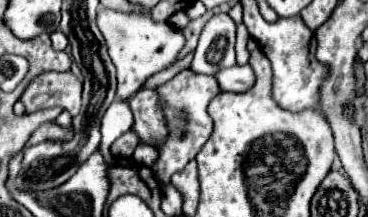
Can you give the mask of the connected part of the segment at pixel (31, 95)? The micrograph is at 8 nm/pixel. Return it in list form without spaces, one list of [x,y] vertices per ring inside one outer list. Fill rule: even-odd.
[[[42,73],[38,75],[20,97],[26,113],[46,109],[46,107],[62,107],[68,113],[78,113],[82,99],[82,83],[70,73]]]

